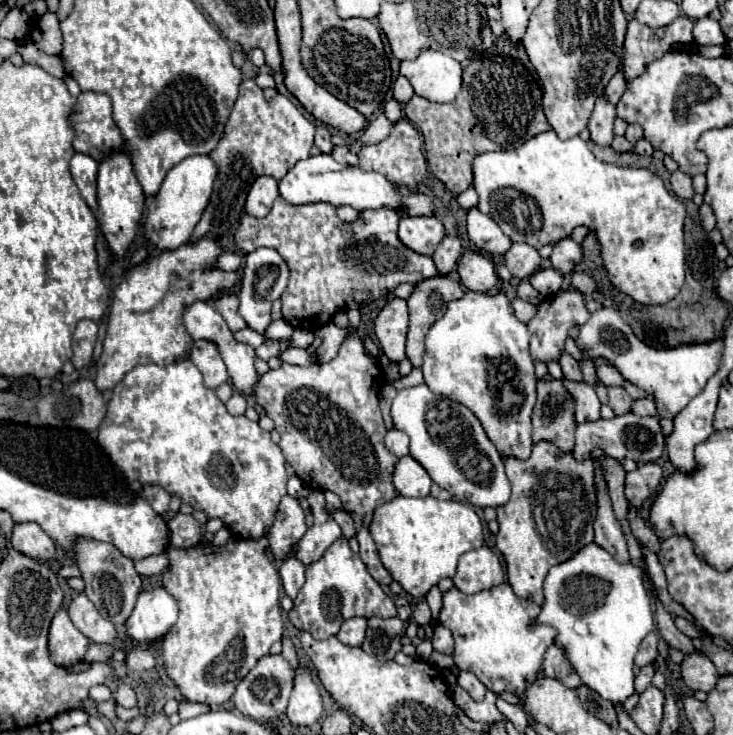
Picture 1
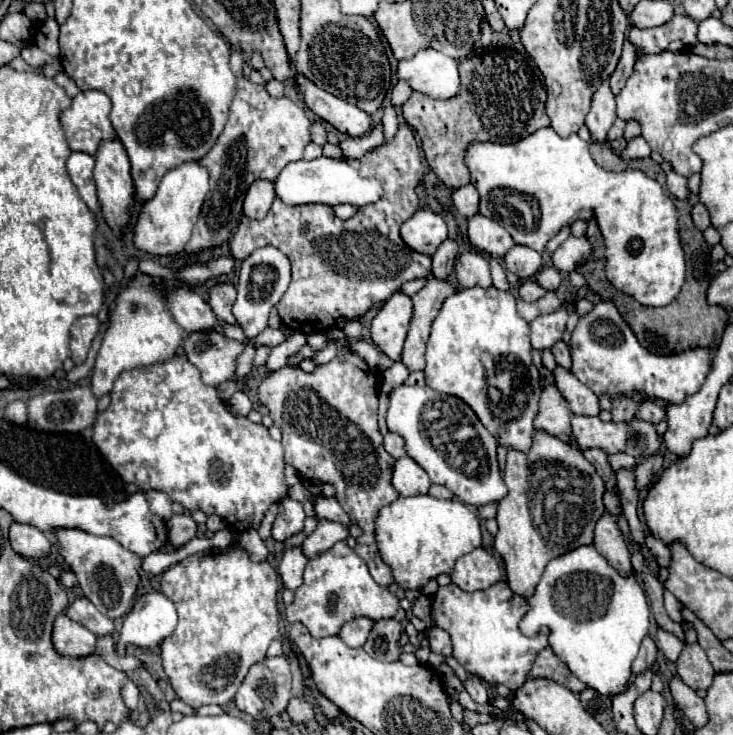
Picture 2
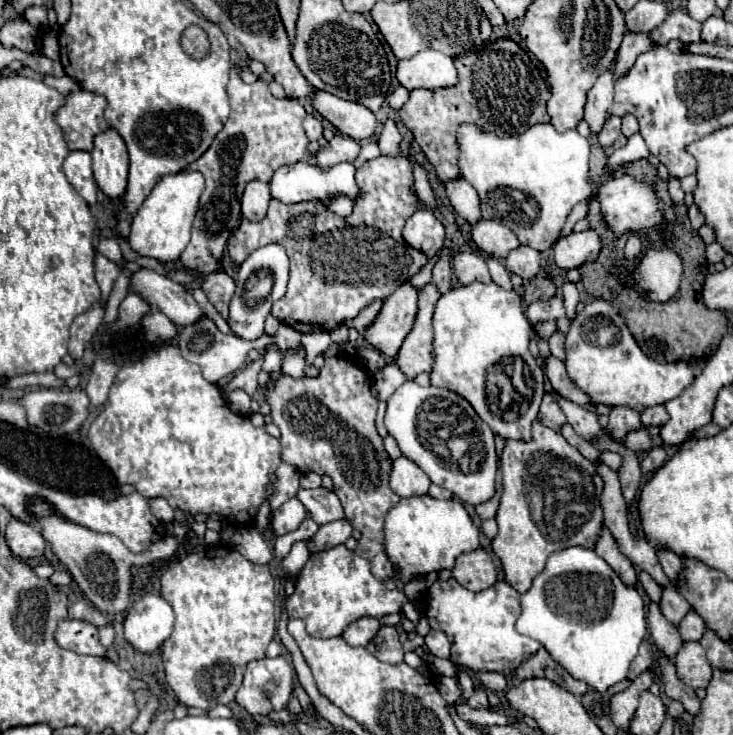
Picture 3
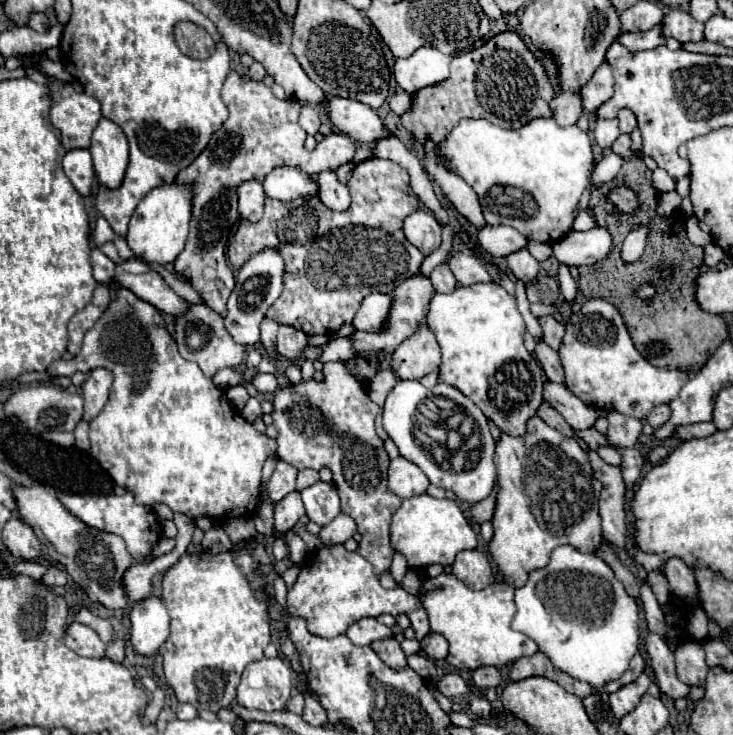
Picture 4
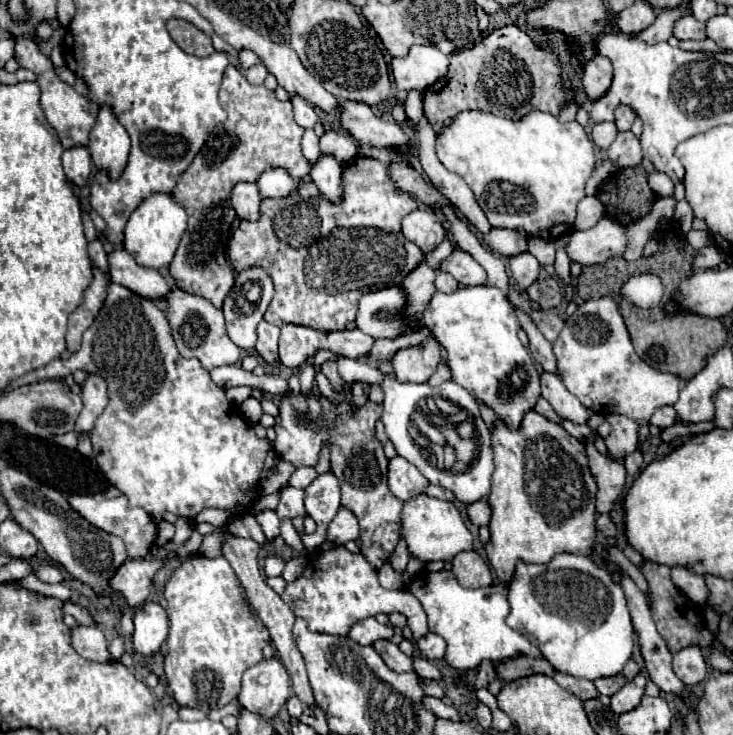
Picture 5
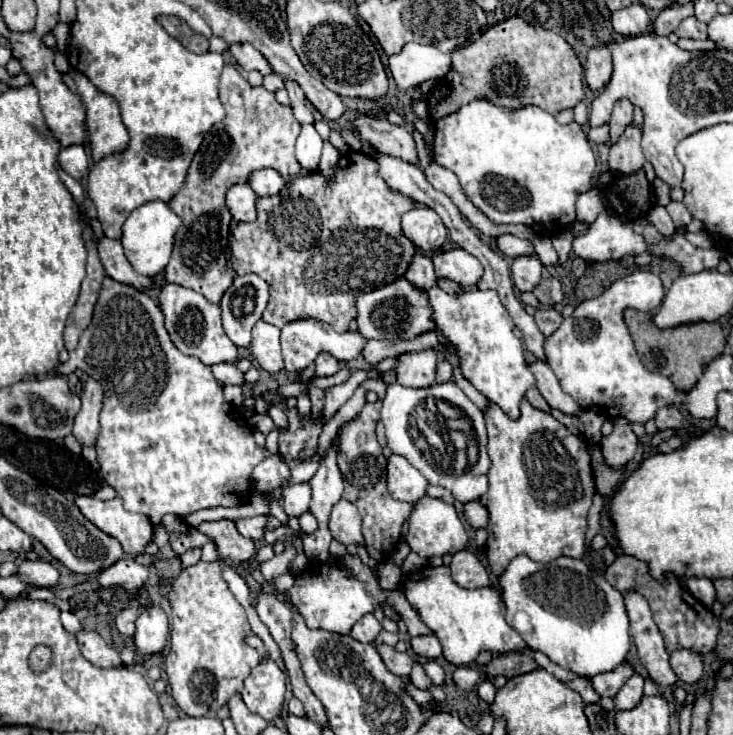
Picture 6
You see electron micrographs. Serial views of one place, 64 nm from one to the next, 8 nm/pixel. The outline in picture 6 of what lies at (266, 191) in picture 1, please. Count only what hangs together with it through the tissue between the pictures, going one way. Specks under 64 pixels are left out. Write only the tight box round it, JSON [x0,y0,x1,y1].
[226,184,256,222]

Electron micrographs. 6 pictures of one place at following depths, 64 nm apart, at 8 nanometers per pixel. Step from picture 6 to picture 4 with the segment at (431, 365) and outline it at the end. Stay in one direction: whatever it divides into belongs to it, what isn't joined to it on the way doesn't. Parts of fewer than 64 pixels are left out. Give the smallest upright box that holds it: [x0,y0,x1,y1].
[392,320,440,380]

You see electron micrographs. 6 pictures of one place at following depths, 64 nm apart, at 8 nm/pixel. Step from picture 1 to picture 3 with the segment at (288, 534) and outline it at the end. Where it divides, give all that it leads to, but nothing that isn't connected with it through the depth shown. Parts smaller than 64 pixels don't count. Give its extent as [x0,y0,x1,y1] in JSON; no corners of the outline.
[272,498,306,536]

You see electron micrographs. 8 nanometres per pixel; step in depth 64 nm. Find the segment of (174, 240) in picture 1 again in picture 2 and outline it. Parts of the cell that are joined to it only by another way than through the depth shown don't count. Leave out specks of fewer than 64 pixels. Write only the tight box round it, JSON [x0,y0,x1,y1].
[134,160,210,256]

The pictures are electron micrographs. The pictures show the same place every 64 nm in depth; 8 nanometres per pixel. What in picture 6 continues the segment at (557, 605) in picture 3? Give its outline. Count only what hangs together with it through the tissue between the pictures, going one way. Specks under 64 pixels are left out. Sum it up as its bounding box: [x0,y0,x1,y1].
[500,556,630,678]

